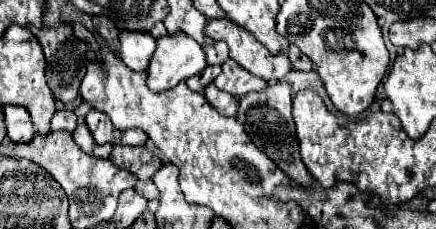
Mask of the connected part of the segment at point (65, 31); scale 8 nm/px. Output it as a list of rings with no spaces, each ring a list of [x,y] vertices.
[[[55,24],[55,26],[43,26],[43,28],[29,26],[29,30],[37,36],[39,44],[43,46],[43,52],[47,58],[47,82],[49,82],[55,98],[65,104],[75,100],[79,94],[81,80],[85,76],[87,50],[89,50],[87,44],[75,36],[71,24]]]

